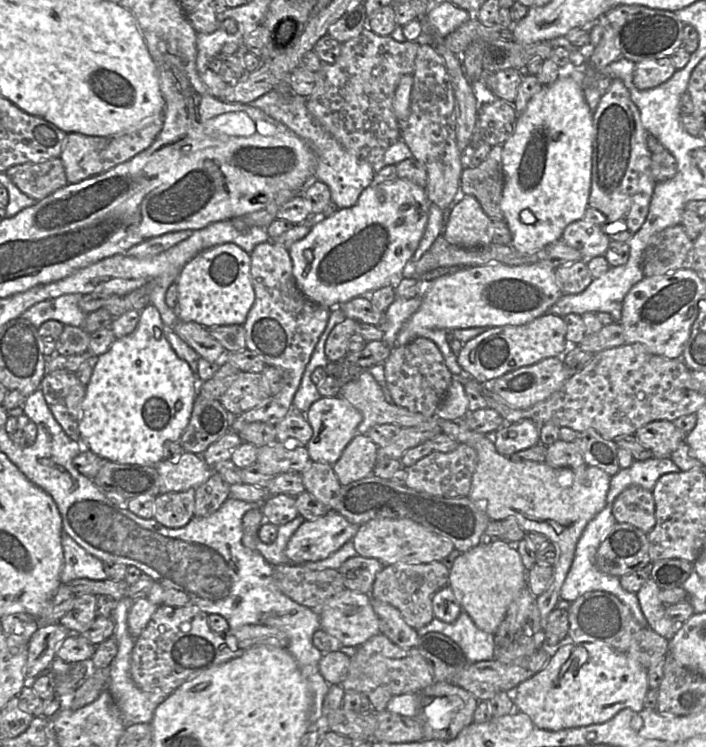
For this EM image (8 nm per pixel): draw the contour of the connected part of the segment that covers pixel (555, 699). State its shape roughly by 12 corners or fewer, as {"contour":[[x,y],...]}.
{"contour":[[563,640],[513,692],[560,731],[644,710],[648,673],[604,642]]}

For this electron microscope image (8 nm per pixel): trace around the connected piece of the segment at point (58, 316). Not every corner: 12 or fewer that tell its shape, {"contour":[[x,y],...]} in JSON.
{"contour":[[82,295],[38,302],[20,317],[36,328],[47,320],[81,326],[87,315]]}

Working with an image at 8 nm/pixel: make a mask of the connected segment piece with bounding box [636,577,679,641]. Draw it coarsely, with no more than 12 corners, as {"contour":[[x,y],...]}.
{"contour":[[650,577],[636,594],[649,627],[670,641],[679,625],[667,617]]}

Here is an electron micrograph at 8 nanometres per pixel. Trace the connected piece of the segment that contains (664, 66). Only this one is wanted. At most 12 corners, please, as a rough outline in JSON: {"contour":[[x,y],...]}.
{"contour":[[670,57],[635,63],[633,83],[647,90],[676,71]]}

